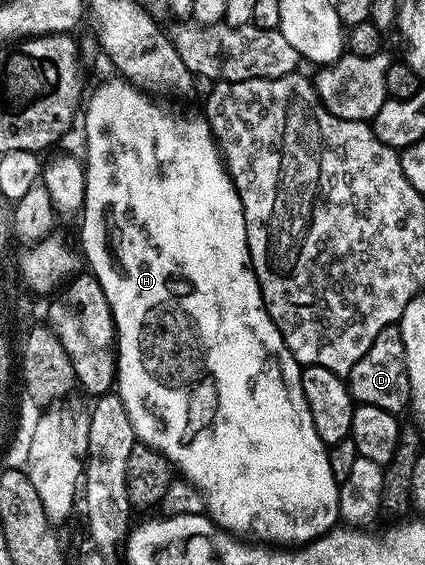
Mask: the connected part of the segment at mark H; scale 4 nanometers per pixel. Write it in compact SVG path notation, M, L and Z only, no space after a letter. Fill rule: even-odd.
M114 76L101 82L92 93L90 90L85 101L85 112L81 117L83 133L87 136L87 174L79 241L83 244L82 260L87 260L86 268L101 283L105 299L109 299L113 311L119 358L119 398L129 411L136 438L150 449L164 453L176 470L203 492L207 504L206 516L220 529L226 529L228 533L243 539L254 539L275 547L302 547L336 528L340 520L339 482L335 480L329 467L328 446L324 445L321 435L317 435L317 427L313 427L313 415L309 415L309 403L305 403L305 391L301 387L303 369L289 351L281 331L273 323L263 302L259 280L251 266L241 199L237 195L233 179L227 173L226 165L223 164L223 155L219 152L215 136L211 134L206 116L182 117L179 113L170 113L139 86L122 76Z

